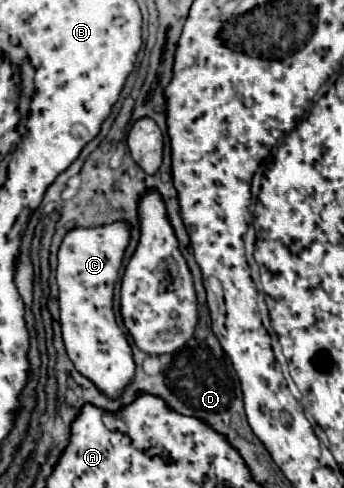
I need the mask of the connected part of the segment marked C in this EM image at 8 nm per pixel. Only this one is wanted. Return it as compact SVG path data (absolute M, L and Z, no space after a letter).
M114 221L102 227L72 229L58 251L56 281L60 289L60 325L62 337L74 367L90 379L108 399L118 399L134 379L132 347L116 323L112 309L114 285L130 243L132 227L128 221Z

